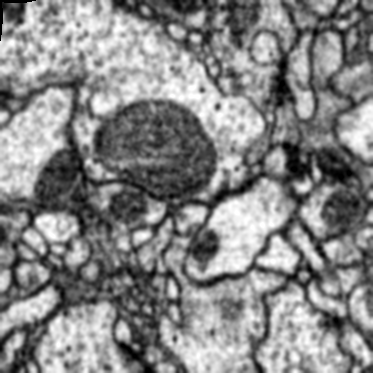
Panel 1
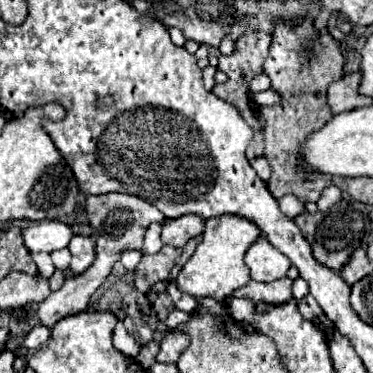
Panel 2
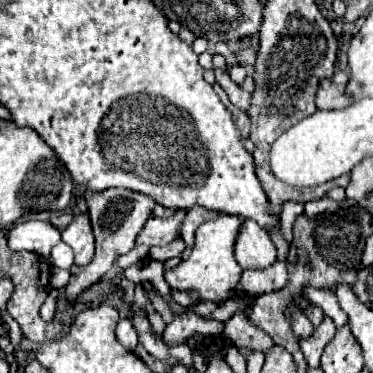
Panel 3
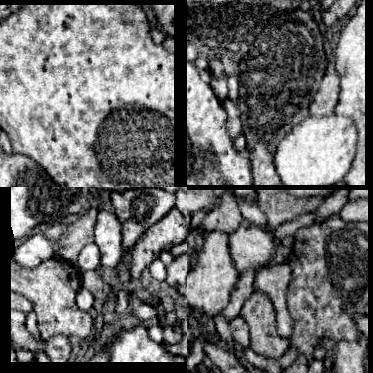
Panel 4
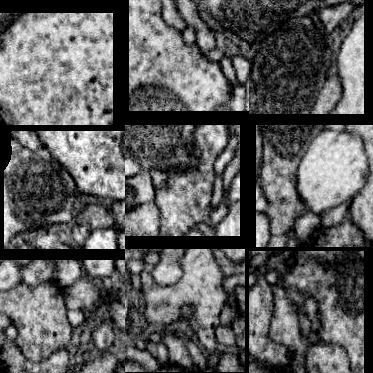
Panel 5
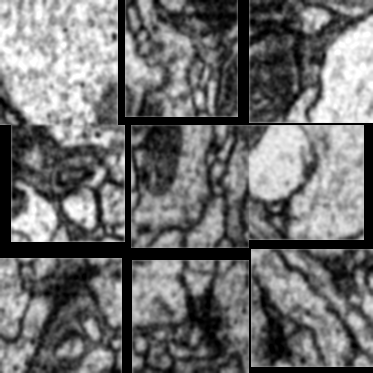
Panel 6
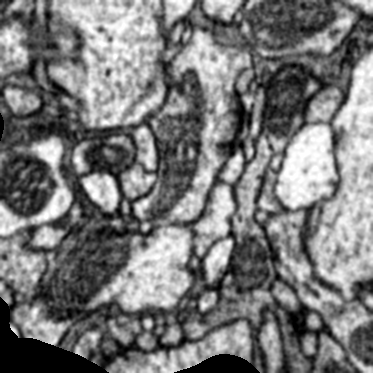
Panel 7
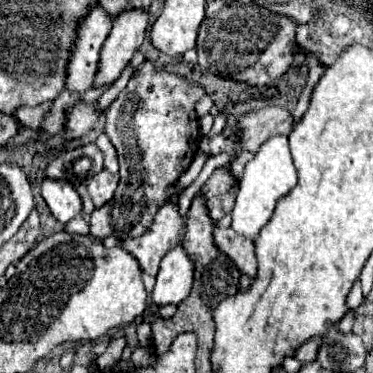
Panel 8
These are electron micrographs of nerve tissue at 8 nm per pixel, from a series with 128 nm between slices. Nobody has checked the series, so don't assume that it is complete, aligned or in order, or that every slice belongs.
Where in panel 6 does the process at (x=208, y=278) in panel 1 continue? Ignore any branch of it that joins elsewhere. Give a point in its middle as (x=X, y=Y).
(x=140, y=295)

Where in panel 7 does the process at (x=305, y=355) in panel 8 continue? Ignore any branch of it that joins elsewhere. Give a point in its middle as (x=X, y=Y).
(x=313, y=323)

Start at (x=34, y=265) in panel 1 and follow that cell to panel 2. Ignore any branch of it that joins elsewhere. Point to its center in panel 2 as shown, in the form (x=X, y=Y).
(x=17, y=289)

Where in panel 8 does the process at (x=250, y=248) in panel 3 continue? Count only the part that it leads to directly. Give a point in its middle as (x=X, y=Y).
(x=168, y=227)

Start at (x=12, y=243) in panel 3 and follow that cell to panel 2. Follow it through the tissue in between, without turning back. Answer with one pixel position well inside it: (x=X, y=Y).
(x=46, y=237)

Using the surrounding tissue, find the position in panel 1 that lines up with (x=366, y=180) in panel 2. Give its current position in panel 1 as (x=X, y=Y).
(x=366, y=169)

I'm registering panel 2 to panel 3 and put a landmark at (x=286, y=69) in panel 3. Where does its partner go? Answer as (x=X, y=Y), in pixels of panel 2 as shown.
(x=288, y=79)

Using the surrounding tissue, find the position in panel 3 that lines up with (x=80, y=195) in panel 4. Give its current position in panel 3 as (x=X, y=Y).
(x=56, y=190)

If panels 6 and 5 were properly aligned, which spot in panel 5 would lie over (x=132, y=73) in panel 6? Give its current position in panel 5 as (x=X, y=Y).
(x=168, y=86)

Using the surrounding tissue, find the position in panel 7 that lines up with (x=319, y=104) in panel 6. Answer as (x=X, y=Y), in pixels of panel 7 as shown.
(x=354, y=97)

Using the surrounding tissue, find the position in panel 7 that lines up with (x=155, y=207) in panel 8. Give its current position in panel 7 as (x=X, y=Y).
(x=193, y=192)

